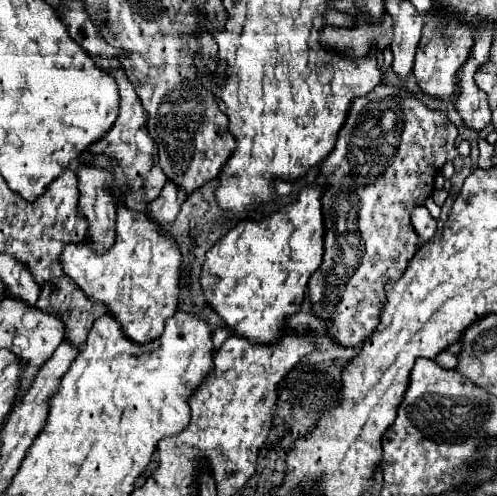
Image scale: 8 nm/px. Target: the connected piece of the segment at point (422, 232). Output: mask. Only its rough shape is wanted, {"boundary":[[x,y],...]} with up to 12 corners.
{"boundary":[[425,205],[411,211],[411,223],[423,241],[437,233],[437,221]]}

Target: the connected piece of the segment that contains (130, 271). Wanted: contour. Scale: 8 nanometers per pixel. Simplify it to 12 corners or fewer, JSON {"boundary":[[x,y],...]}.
{"boundary":[[121,187],[115,243],[67,243],[65,275],[147,343],[177,311],[183,255]]}

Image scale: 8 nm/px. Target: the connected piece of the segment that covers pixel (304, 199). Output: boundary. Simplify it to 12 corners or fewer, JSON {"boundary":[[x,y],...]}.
{"boundary":[[321,191],[239,221],[207,253],[205,299],[275,343],[323,255]]}

